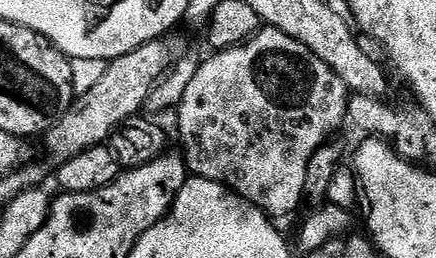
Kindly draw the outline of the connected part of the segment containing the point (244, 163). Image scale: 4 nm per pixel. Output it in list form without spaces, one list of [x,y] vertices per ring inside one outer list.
[[[268,25],[247,42],[210,56],[200,64],[175,111],[188,174],[224,183],[274,220],[285,219],[295,214],[305,199],[311,157],[336,136],[333,134],[341,126],[346,126],[351,92],[326,63],[315,57],[310,47]]]

